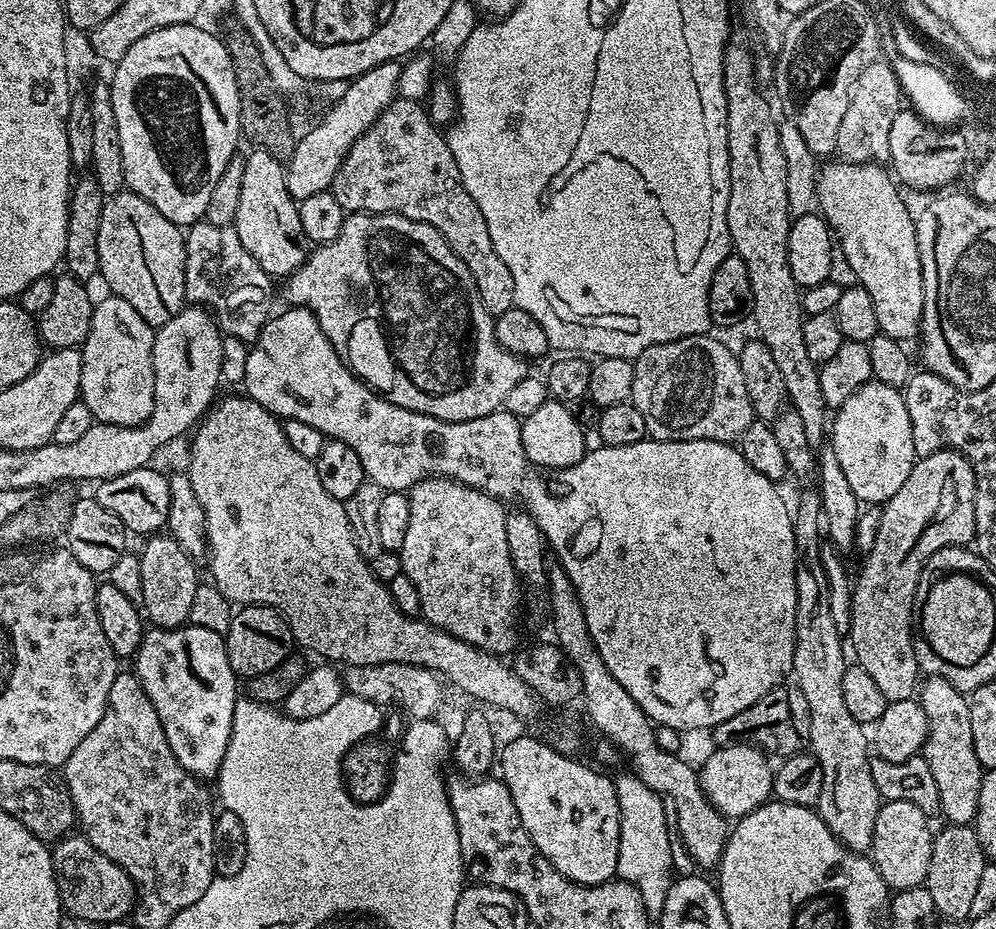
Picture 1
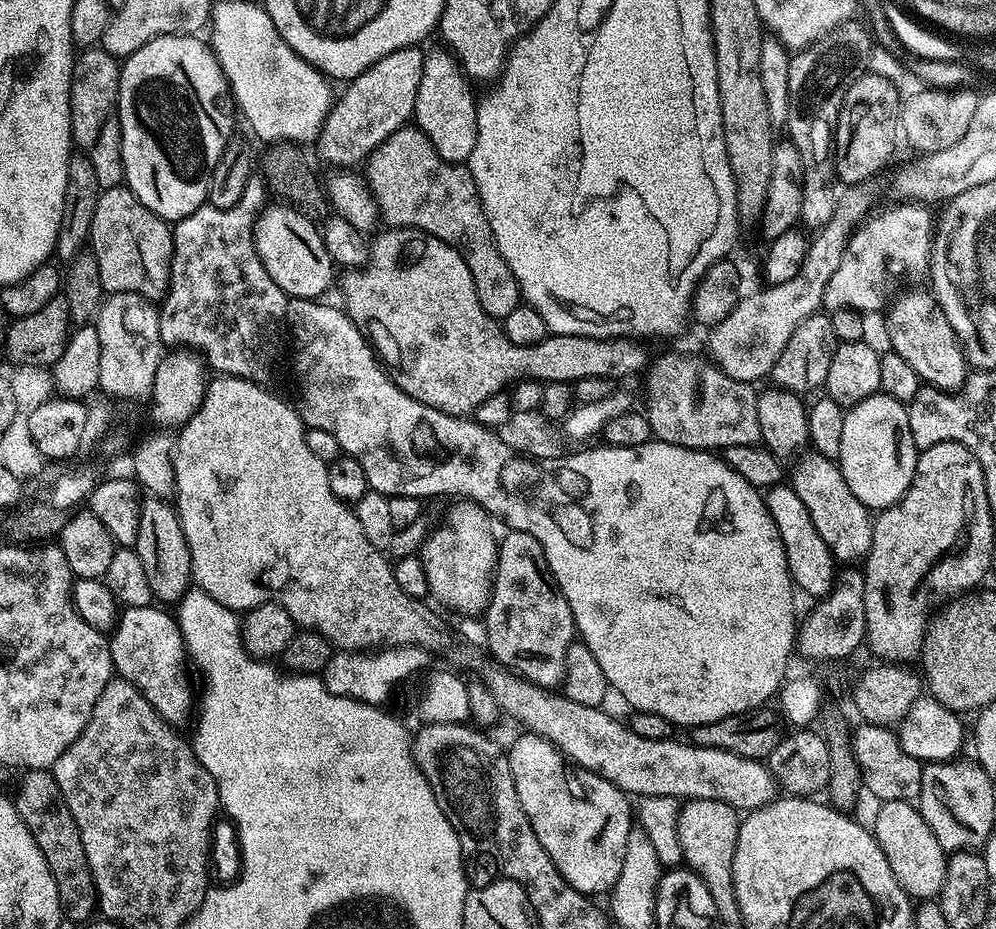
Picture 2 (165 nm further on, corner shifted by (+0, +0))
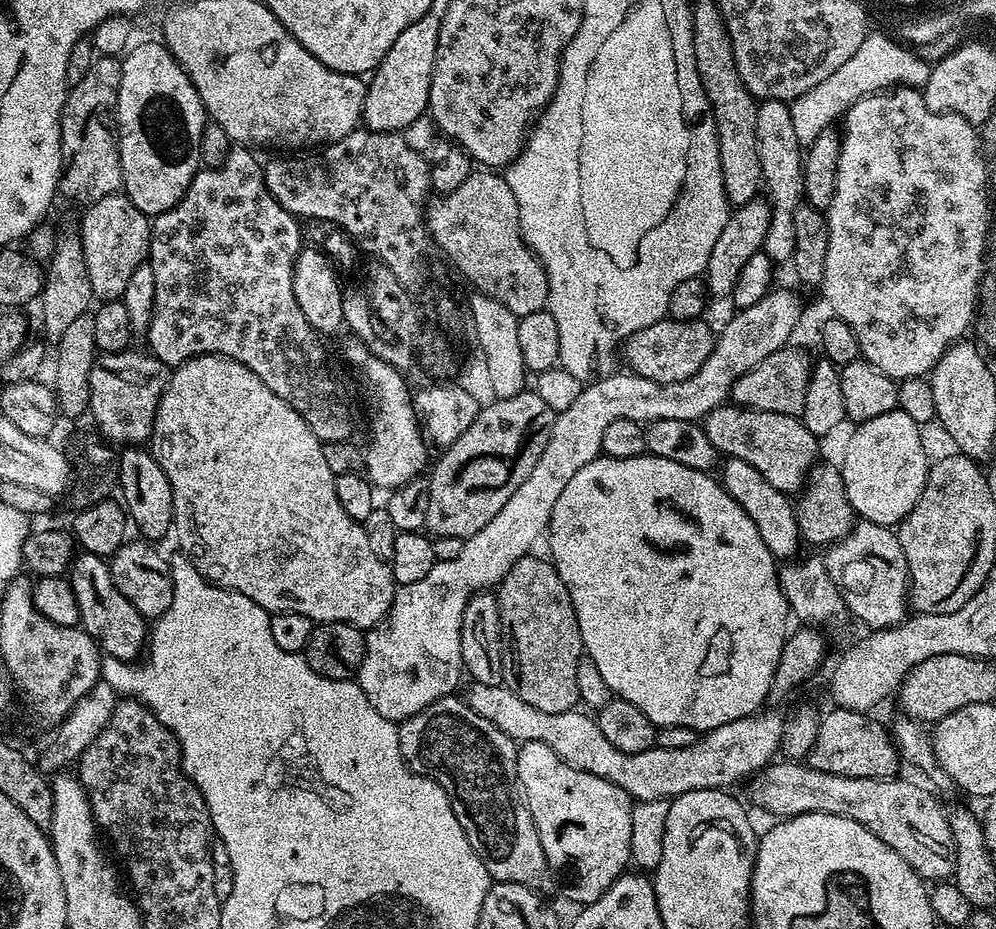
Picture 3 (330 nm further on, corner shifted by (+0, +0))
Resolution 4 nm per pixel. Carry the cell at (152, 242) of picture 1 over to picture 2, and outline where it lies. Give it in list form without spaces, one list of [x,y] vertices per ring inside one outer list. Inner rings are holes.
[[[127,186],[103,189],[94,210],[90,255],[98,262],[105,293],[133,292],[159,302],[168,290],[172,265],[172,228],[154,214]]]

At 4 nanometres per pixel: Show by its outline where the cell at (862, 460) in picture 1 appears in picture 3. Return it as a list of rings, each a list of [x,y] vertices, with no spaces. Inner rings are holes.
[[[897,410],[878,414],[878,418],[859,421],[853,428],[856,429],[844,448],[844,464],[839,465],[853,513],[859,519],[875,524],[899,525],[900,521],[906,518],[906,514],[914,510],[918,498],[924,493],[924,487],[928,485],[930,459],[928,460],[927,454],[924,453],[924,440],[920,437],[921,425],[916,424],[910,414]]]

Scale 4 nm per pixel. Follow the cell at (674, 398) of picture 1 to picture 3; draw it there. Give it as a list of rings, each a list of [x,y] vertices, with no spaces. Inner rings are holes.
[[[725,402],[704,417],[702,427],[717,453],[734,460],[750,462],[750,466],[754,466],[754,470],[758,470],[758,474],[762,474],[762,478],[774,486],[774,490],[785,494],[796,494],[803,489],[808,473],[818,460],[818,438],[806,430],[803,420],[794,416],[759,412]]]

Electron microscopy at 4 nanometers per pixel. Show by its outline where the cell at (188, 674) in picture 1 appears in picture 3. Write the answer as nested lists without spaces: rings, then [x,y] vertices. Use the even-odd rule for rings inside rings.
[[[81,551],[73,559],[66,578],[72,584],[74,602],[78,602],[79,627],[89,632],[104,656],[135,661],[146,648],[146,618],[138,614],[138,610],[134,610],[134,606],[130,606],[130,602],[126,602],[126,598],[122,598],[119,590],[112,585],[109,561],[103,556]]]

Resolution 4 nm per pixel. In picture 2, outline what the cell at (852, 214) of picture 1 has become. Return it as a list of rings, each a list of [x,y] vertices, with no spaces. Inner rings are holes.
[[[931,293],[912,294],[894,310],[888,330],[891,351],[902,354],[906,362],[920,376],[925,385],[940,388],[943,392],[959,392],[970,375],[968,357],[946,318],[936,297]]]

